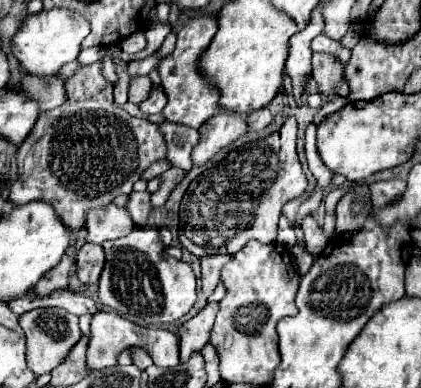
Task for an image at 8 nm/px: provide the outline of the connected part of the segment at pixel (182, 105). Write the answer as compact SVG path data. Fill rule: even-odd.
M196 16L190 18L176 34L178 40L176 40L174 52L160 60L160 64L158 64L160 86L168 98L168 104L162 110L164 120L174 122L174 124L184 124L190 128L200 128L210 116L214 116L222 110L218 104L218 96L220 96L218 90L210 88L210 84L200 76L200 72L196 68L196 62L198 62L200 54L204 52L204 48L208 48L208 44L212 42L216 28L218 28L216 20L210 16L200 16L200 20L196 20Z

